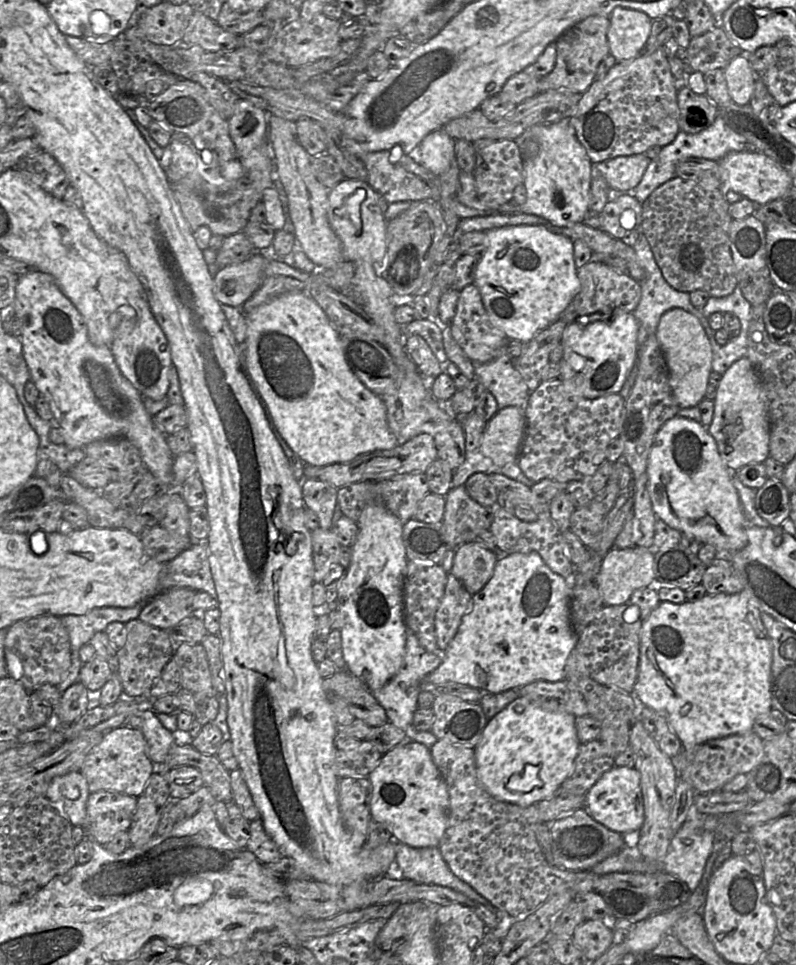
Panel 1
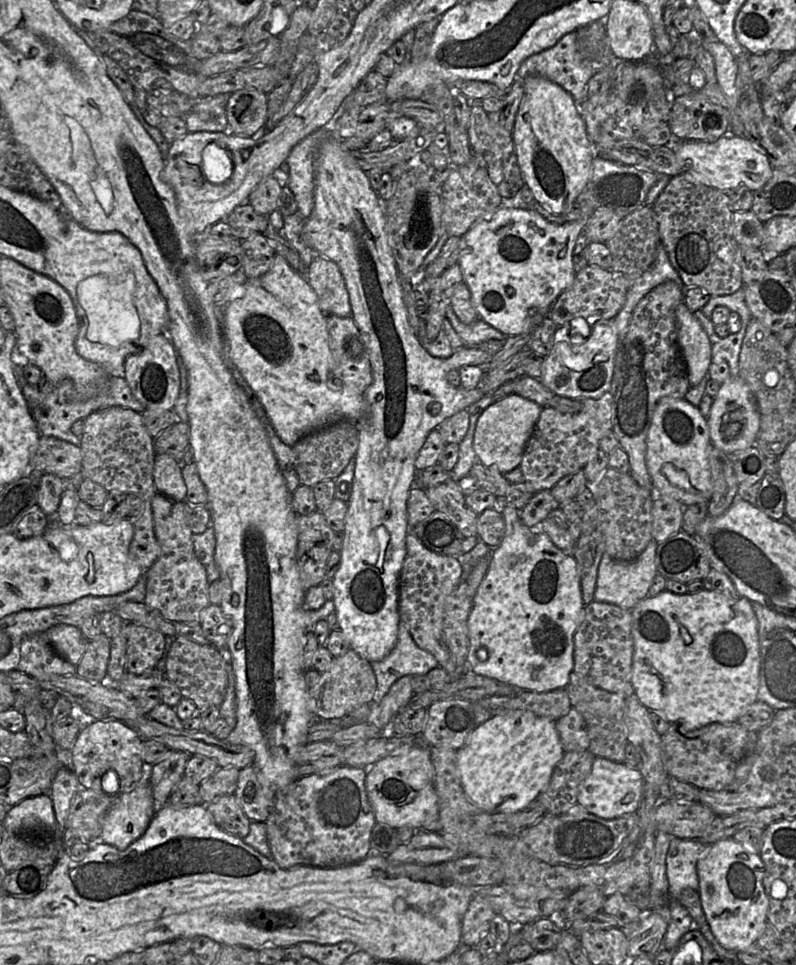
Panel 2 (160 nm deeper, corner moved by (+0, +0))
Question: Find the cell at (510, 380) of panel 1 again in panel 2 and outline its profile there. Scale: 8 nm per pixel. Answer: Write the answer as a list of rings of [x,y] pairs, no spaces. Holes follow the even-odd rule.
[[[451,305],[445,307],[446,318],[449,319],[452,327],[465,346],[478,346],[489,340],[505,340],[504,335],[481,318],[471,324],[462,323],[455,314]]]

